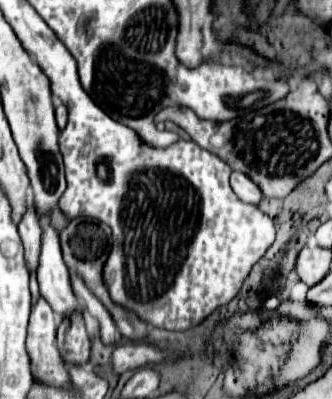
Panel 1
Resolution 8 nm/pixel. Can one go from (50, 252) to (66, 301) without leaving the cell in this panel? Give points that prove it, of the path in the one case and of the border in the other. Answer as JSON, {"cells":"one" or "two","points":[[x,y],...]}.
{"cells":"one","points":[[68,300]]}

